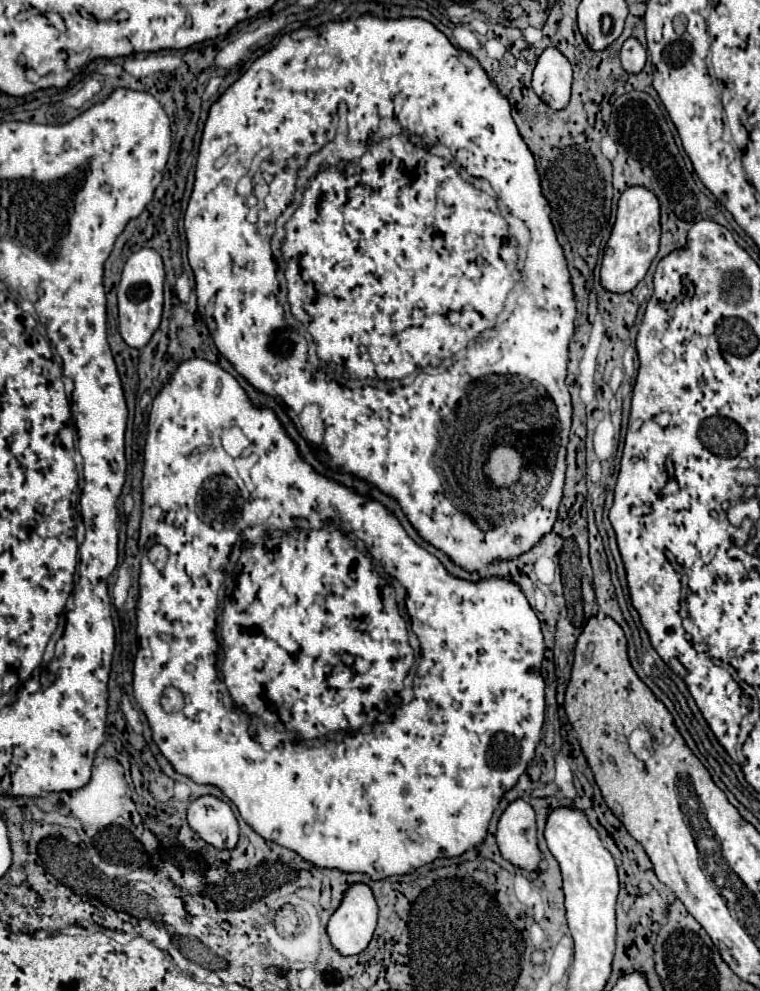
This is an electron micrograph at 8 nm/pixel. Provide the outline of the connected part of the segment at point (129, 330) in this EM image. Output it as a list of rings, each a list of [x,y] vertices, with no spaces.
[[[143,247],[127,259],[117,289],[117,299],[119,299],[119,331],[129,347],[135,349],[145,347],[153,333],[157,331],[163,311],[163,281],[165,281],[163,259],[155,249]]]

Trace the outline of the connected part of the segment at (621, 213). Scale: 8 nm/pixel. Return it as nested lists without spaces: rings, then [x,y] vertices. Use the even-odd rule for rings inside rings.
[[[629,187],[617,205],[617,219],[601,261],[601,285],[609,293],[631,291],[645,275],[659,249],[659,203],[645,187]]]

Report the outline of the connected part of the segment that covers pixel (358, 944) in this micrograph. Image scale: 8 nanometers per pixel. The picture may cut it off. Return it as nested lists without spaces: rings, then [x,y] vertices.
[[[353,885],[345,893],[341,907],[333,913],[327,935],[331,945],[345,957],[367,949],[377,925],[377,903],[367,885]]]

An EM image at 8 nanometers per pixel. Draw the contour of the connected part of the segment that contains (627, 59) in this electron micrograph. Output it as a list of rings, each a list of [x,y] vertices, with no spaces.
[[[629,37],[621,47],[623,69],[627,73],[639,73],[643,69],[643,65],[645,65],[645,59],[647,59],[647,53],[645,53],[643,45],[635,37]]]

